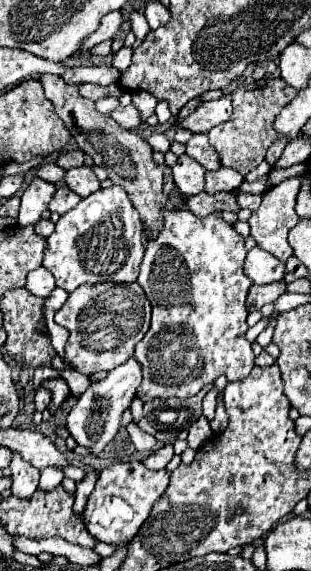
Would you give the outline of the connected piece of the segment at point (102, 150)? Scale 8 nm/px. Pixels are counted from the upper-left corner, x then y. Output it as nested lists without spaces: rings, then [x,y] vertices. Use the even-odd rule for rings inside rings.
[[[42,74],[40,82],[46,90],[46,98],[54,104],[54,112],[74,136],[78,148],[88,154],[96,166],[104,168],[114,184],[122,186],[128,192],[134,208],[140,212],[146,238],[158,238],[158,234],[162,232],[162,212],[180,210],[186,204],[186,196],[176,188],[172,180],[170,166],[156,164],[152,160],[152,148],[144,142],[144,138],[130,130],[122,130],[112,118],[96,112],[94,102],[78,94],[78,86],[66,84],[60,76],[54,74]]]

